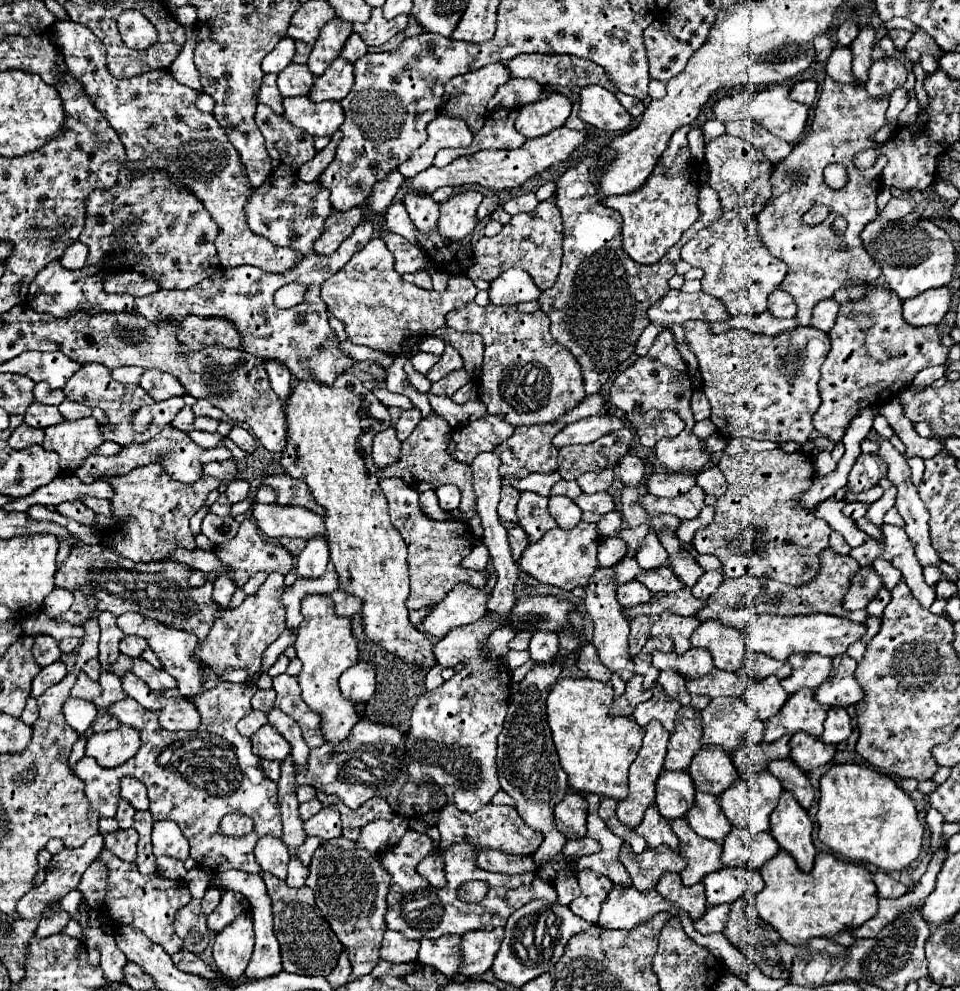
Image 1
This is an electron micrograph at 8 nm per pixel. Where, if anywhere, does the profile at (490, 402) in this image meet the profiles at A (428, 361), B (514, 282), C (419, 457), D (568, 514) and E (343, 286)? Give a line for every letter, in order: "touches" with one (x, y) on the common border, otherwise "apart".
A: apart
B: touches (504, 305)
C: apart
D: apart
E: touches (456, 309)

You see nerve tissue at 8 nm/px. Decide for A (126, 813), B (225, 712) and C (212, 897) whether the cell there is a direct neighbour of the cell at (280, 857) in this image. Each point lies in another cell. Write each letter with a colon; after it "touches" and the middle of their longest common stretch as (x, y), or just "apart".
A: apart
B: touches (254, 847)
C: apart

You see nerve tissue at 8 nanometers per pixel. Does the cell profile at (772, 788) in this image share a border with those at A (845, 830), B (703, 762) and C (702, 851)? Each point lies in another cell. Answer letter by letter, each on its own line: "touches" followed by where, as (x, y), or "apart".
A: apart
B: touches (729, 786)
C: apart

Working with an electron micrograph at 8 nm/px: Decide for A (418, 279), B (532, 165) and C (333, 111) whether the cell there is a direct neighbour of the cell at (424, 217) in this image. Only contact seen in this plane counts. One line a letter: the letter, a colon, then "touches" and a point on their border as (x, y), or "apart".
A: apart
B: touches (419, 191)
C: apart

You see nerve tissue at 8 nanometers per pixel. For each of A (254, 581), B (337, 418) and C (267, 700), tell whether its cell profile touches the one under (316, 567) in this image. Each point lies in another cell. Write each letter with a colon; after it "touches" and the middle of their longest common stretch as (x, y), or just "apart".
A: apart
B: touches (328, 548)
C: apart

